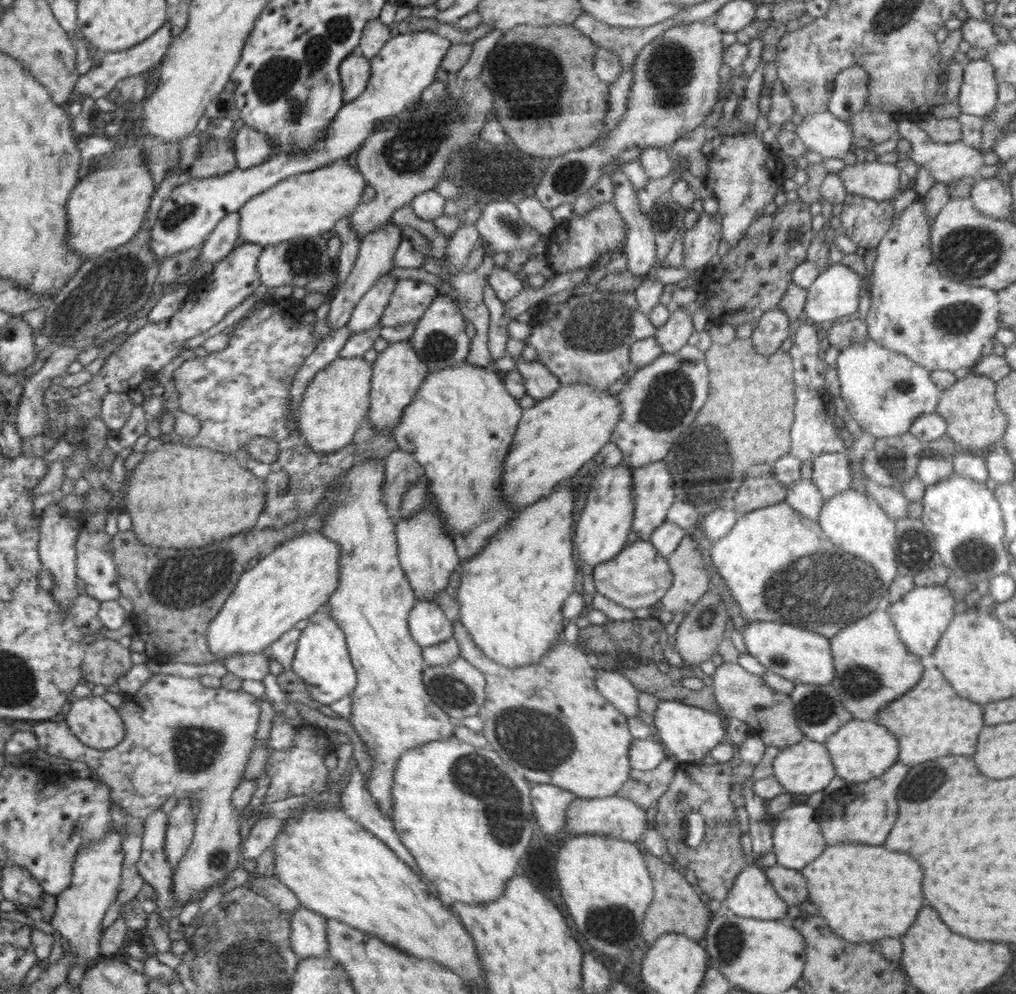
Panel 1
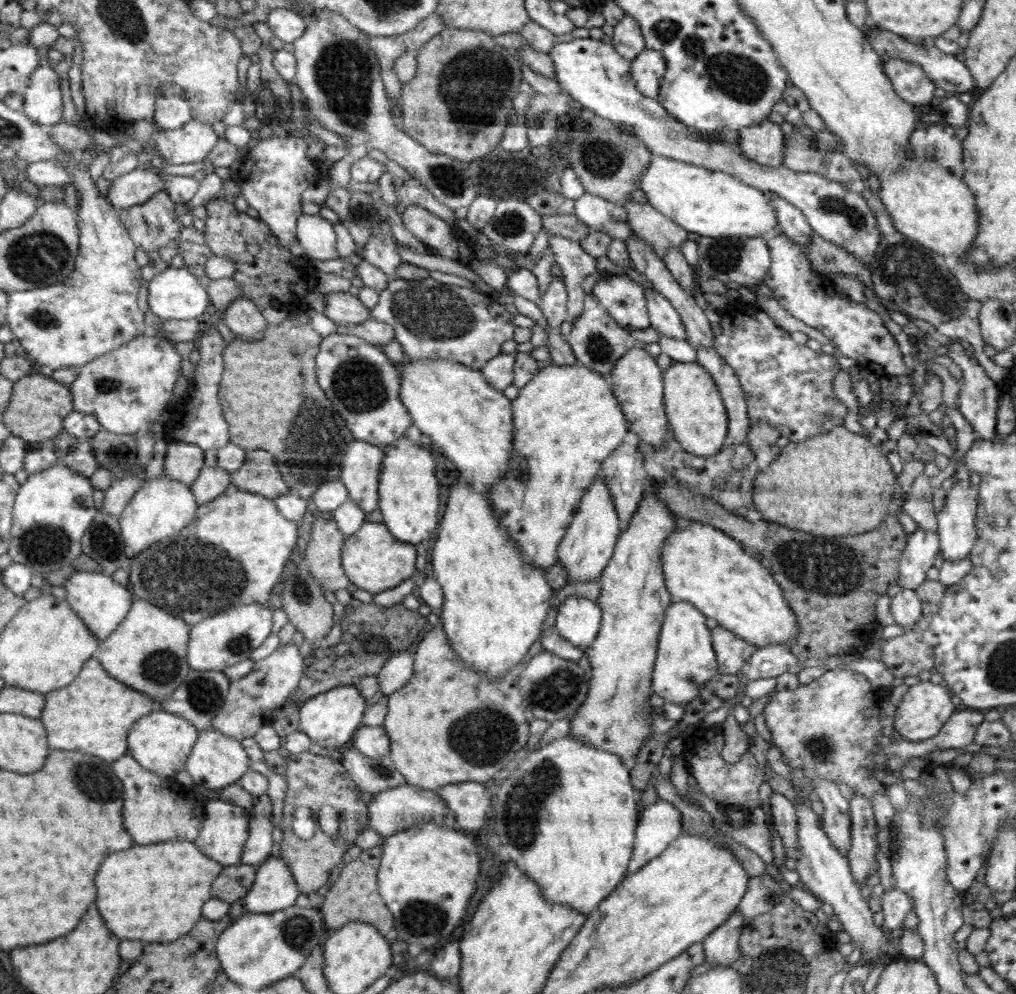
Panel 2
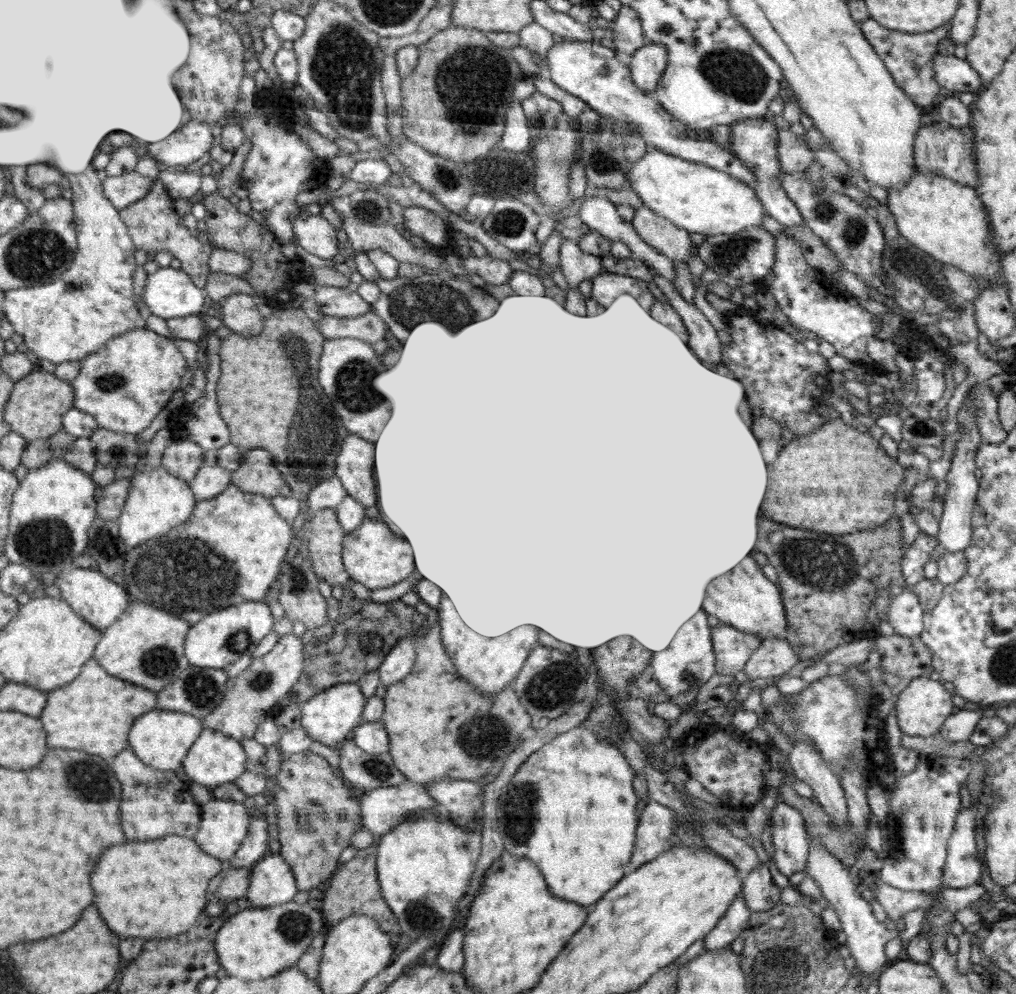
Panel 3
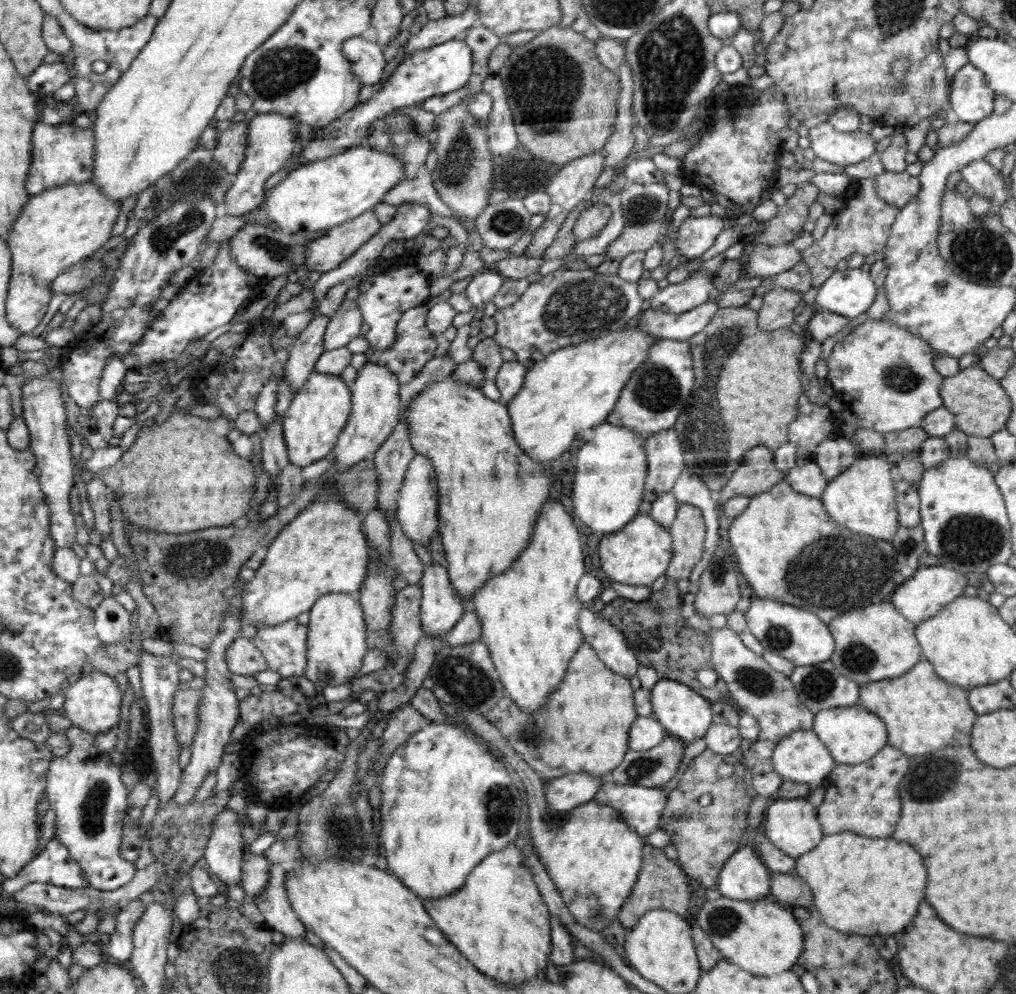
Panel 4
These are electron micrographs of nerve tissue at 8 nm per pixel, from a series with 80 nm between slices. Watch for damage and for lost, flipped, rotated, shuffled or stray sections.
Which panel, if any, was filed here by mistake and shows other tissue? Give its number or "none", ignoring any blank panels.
none

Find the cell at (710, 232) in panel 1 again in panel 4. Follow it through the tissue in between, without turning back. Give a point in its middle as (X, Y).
(697, 234)

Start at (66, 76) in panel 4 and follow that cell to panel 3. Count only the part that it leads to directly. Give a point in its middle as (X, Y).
(953, 74)

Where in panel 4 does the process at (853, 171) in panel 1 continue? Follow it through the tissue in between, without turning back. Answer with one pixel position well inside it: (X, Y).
(898, 189)

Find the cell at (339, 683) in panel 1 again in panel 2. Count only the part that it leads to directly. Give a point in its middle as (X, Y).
(684, 660)

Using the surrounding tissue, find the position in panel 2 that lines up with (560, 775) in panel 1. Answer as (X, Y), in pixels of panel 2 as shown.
(461, 773)

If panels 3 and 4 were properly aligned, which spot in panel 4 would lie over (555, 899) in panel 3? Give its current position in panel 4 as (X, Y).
(460, 899)

